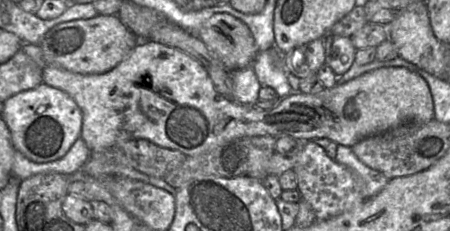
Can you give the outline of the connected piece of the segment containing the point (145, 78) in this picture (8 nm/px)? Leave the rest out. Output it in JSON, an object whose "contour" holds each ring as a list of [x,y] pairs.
{"contour":[[[145,40],[143,43],[138,43],[138,45],[118,65],[105,73],[79,74],[55,65],[47,64],[44,65],[42,75],[43,83],[66,92],[79,106],[83,115],[81,138],[84,140],[90,151],[104,150],[105,148],[128,140],[146,139],[158,146],[178,150],[188,157],[208,152],[236,139],[264,135],[271,135],[276,138],[280,136],[291,136],[298,141],[310,141],[315,138],[328,138],[337,144],[352,147],[366,137],[383,133],[401,124],[422,124],[434,119],[434,103],[428,83],[418,73],[413,72],[405,67],[378,68],[364,73],[348,82],[342,83],[338,81],[337,84],[332,88],[324,88],[323,91],[317,94],[305,94],[300,90],[294,91],[288,97],[281,99],[278,106],[268,110],[259,109],[255,106],[246,106],[236,102],[232,98],[223,96],[216,90],[213,81],[211,80],[206,68],[202,65],[202,63],[177,48],[169,47],[152,40]]]}

